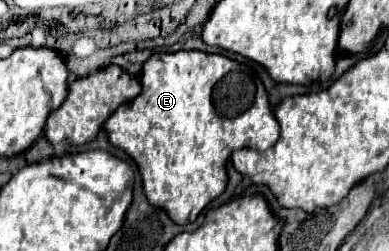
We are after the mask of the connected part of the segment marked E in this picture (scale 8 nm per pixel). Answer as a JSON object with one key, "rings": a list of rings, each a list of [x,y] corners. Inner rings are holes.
{"rings":[[[202,51],[152,53],[142,65],[138,81],[142,85],[140,95],[118,107],[110,119],[106,119],[104,129],[108,141],[136,161],[146,199],[164,209],[178,225],[196,221],[200,211],[224,191],[228,183],[226,161],[230,159],[232,151],[244,147],[266,151],[278,141],[280,127],[270,109],[262,81],[254,71],[240,67],[236,61],[224,55],[208,55]],[[228,75],[234,75],[234,83],[230,83],[234,87],[218,87],[218,83],[228,79]]]}

